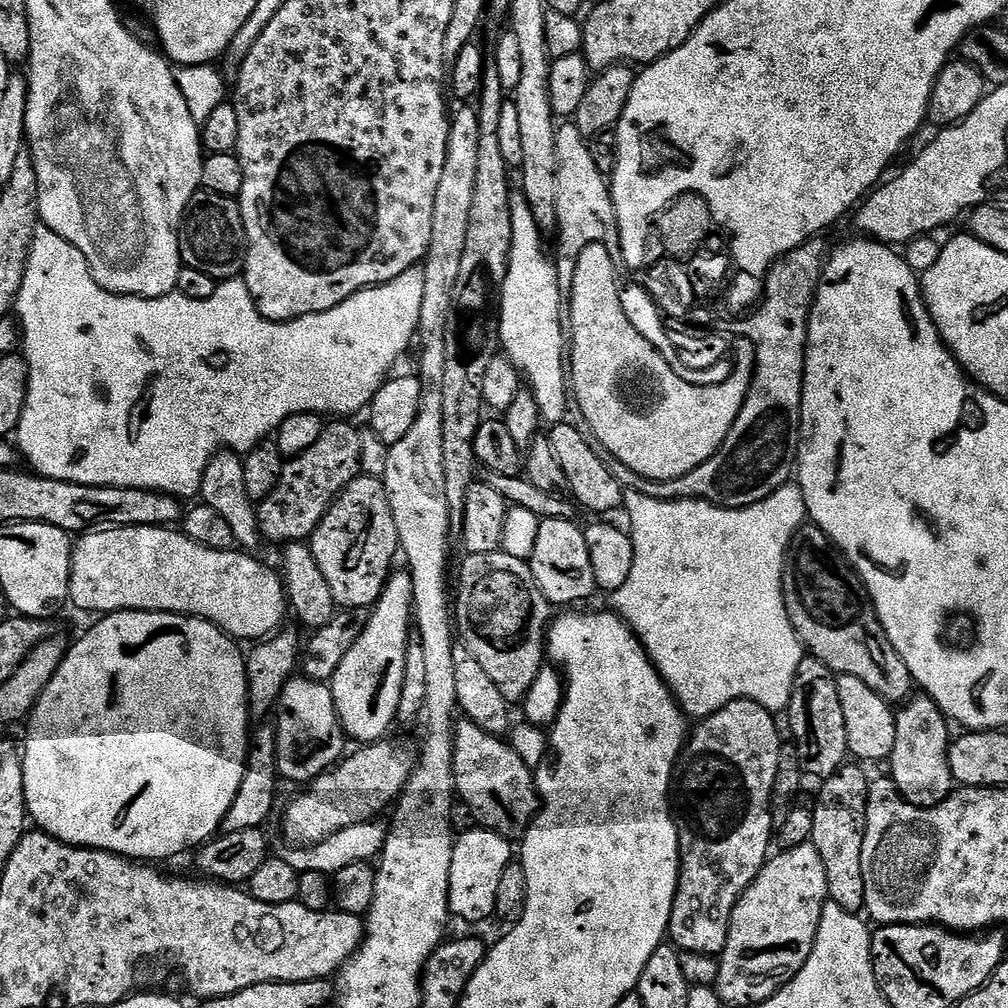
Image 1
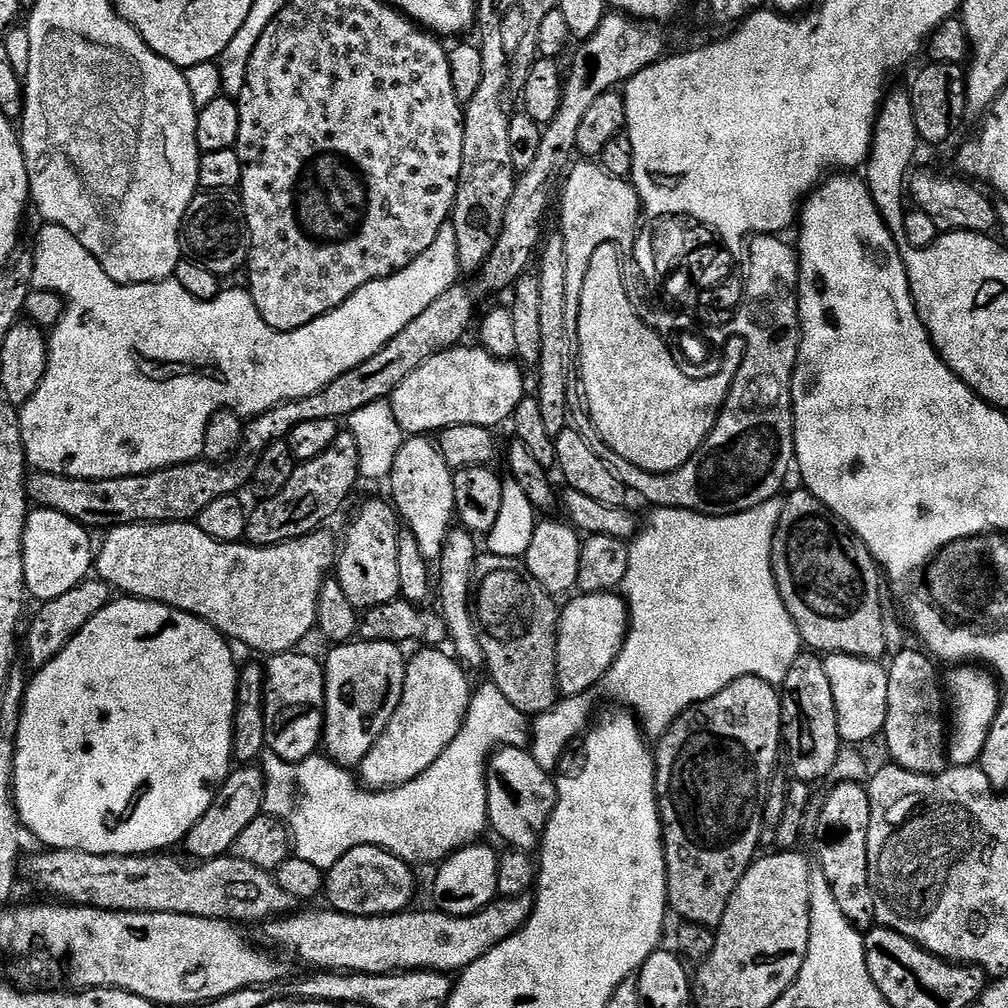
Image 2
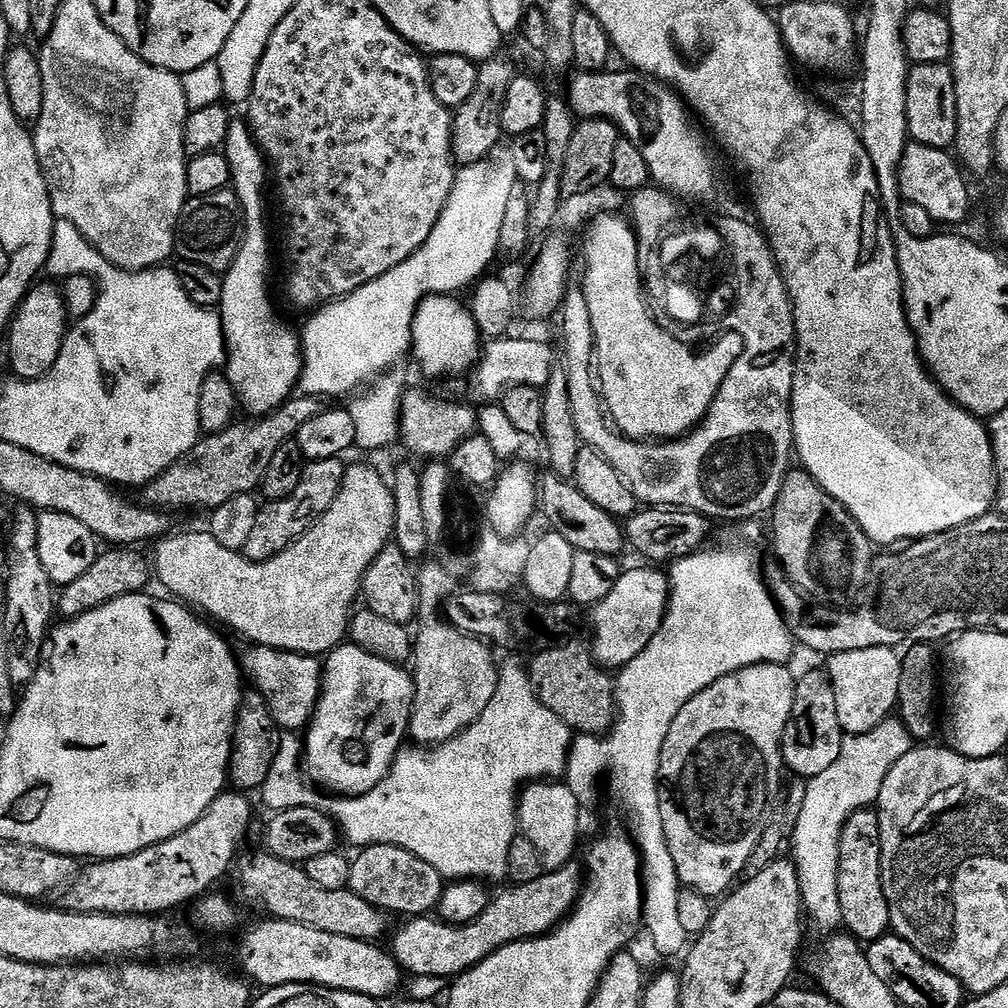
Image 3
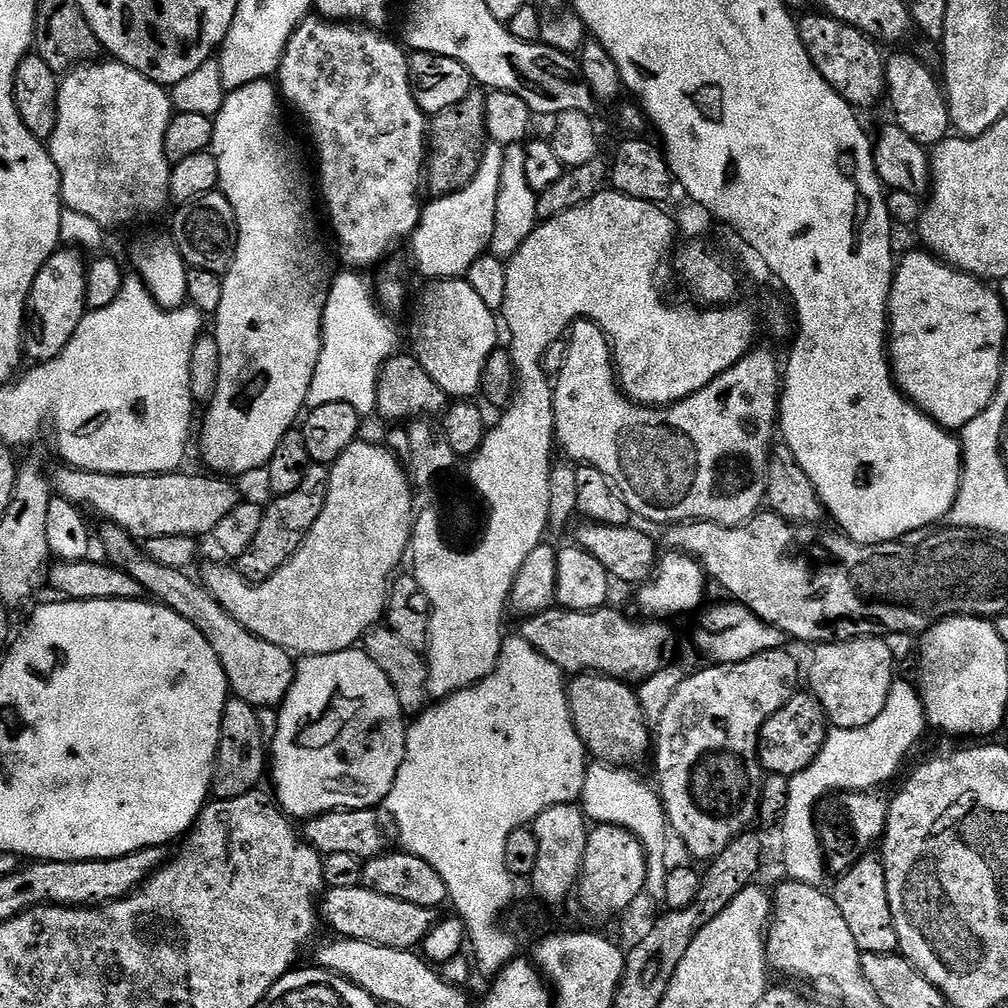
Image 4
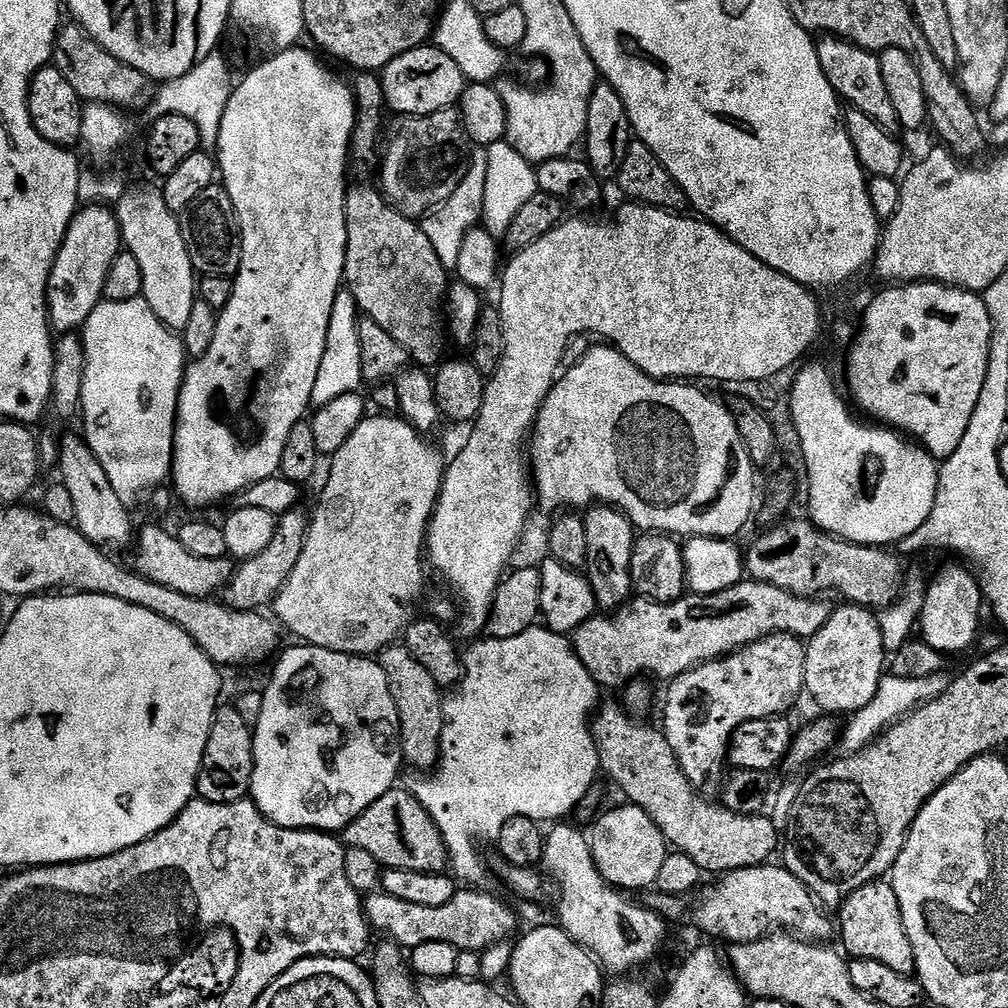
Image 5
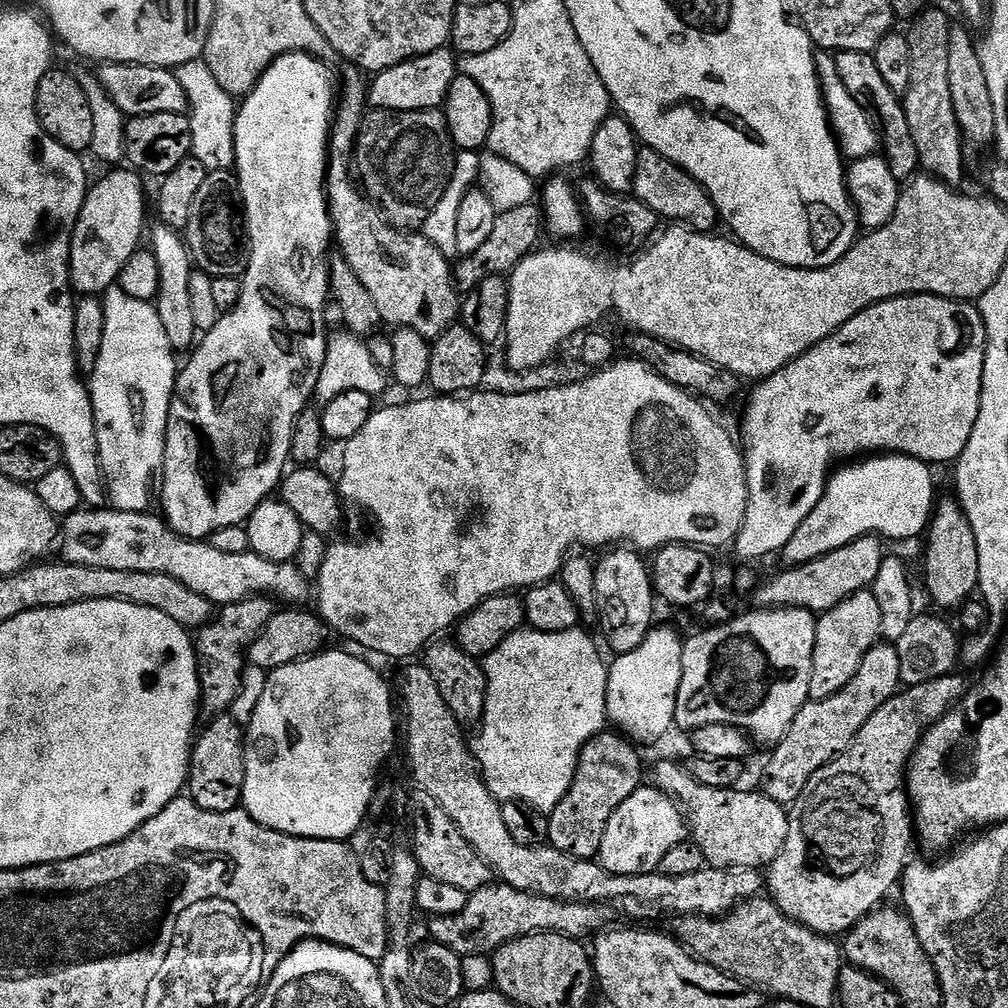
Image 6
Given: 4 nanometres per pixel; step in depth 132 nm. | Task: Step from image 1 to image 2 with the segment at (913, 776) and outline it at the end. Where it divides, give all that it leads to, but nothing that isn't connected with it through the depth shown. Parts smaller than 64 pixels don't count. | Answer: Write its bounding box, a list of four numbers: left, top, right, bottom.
[882,648,948,776]

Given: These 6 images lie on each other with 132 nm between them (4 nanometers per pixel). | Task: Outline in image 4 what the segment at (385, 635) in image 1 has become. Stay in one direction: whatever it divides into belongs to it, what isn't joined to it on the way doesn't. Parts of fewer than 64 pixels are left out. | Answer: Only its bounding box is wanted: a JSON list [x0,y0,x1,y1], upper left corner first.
[270,647,408,822]

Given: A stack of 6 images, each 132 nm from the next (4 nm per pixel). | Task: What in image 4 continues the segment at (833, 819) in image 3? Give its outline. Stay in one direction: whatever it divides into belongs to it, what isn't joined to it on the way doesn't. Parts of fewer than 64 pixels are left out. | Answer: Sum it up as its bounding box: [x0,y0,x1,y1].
[782,678,926,886]

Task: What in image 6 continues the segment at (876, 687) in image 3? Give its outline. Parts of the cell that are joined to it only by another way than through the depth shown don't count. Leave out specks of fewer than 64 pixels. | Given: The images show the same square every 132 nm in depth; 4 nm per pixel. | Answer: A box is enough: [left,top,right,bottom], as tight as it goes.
[810,590,882,700]

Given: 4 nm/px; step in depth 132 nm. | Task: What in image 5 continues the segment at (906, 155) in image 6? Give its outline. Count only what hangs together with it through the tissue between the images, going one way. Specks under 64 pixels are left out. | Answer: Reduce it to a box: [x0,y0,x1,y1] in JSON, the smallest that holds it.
[816,35,900,133]

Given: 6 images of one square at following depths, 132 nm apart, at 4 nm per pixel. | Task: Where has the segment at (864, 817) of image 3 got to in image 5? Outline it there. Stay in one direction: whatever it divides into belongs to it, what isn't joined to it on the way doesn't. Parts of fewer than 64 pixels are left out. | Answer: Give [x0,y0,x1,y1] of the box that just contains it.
[838,878,915,976]

